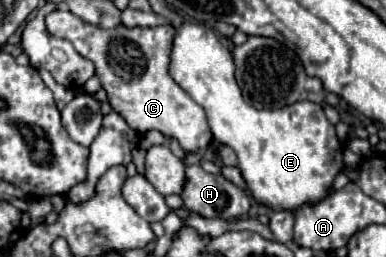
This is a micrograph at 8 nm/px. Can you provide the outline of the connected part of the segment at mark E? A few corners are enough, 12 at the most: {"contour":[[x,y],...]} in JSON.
{"contour":[[185,22],[171,76],[235,150],[257,204],[333,192],[343,142],[321,104],[249,106],[231,52]]}

